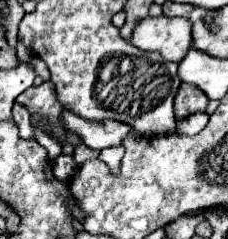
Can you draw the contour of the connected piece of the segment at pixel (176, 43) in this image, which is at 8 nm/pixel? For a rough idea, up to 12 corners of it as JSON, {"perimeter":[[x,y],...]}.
{"perimeter":[[144,18],[132,44],[182,60],[192,46],[186,18]]}

